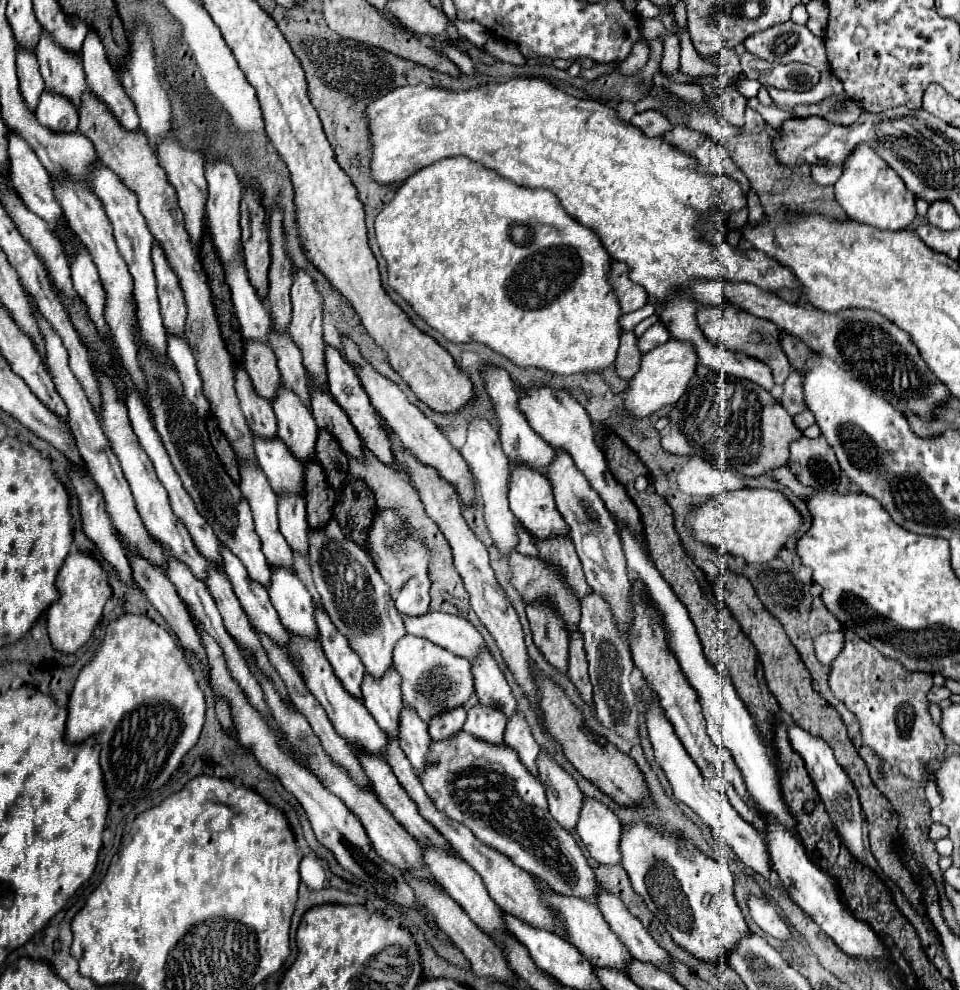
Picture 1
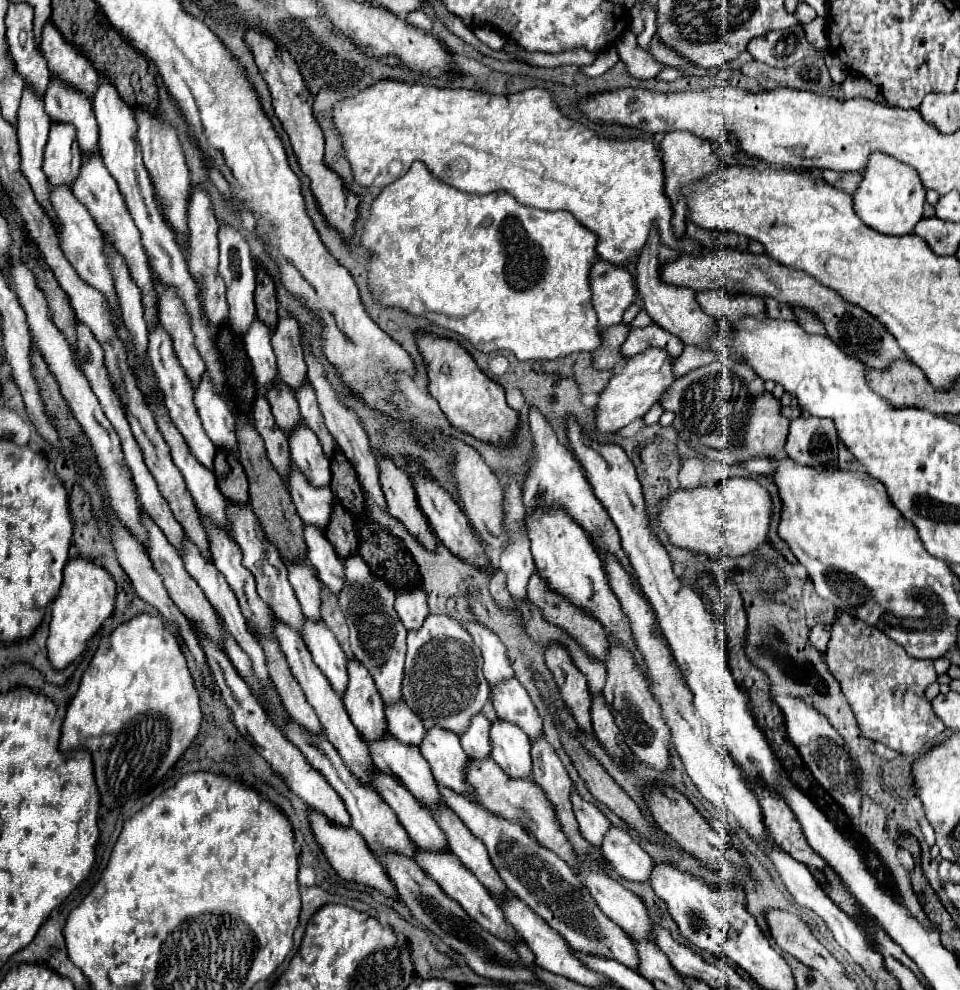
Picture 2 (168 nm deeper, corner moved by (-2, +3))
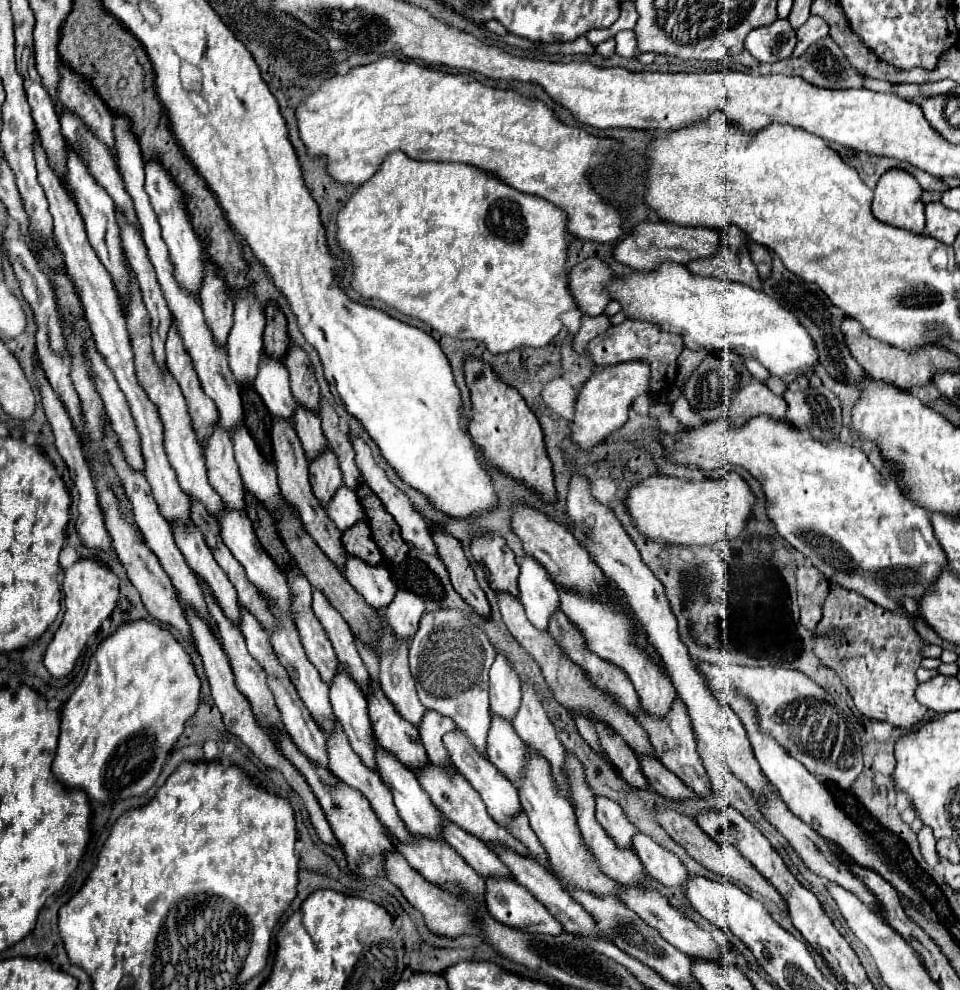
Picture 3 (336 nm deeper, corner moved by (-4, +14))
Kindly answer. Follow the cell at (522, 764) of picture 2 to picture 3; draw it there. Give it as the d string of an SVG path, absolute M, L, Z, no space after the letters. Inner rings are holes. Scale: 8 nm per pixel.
M526 746L524 758L526 758L526 764L524 764L520 786L518 786L518 798L520 798L522 810L526 812L526 816L530 820L530 828L536 832L540 844L548 852L548 858L550 858L554 870L560 876L564 876L568 880L568 884L578 886L582 890L588 890L594 894L614 894L618 884L614 880L606 878L598 870L598 864L594 862L594 858L590 858L590 854L586 852L586 848L580 840L578 828L576 828L574 810L572 810L570 802L558 794L554 778L550 778L552 776L550 764L546 762L546 758L542 758L542 754L536 754L528 746Z

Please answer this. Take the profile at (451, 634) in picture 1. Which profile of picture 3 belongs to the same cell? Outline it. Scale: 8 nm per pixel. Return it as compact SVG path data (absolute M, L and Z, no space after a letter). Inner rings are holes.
M498 652L490 668L490 710L510 720L518 708L520 678L510 660Z

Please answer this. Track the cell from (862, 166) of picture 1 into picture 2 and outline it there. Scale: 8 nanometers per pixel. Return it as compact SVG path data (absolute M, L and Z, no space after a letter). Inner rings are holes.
M872 153L868 167L864 171L864 179L852 197L854 197L856 215L868 227L884 235L908 235L914 231L914 225L922 219L924 201L926 201L924 195L926 189L922 187L918 173L910 165L904 165L884 153Z

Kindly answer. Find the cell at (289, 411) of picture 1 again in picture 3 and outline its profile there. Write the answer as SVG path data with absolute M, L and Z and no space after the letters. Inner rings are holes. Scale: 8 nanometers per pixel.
M324 450L310 462L308 472L312 492L324 506L330 500L330 494L334 494L334 490L338 490L338 486L342 484L342 472L336 454L332 450Z

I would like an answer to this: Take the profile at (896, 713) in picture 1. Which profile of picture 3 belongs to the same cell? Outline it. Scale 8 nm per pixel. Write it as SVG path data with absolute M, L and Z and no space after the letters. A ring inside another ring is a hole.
M832 586L830 594L822 606L820 626L816 628L816 654L824 666L832 668L840 676L840 680L848 688L856 708L870 720L888 722L892 726L900 726L900 728L908 728L908 730L914 728L918 722L922 722L928 708L916 700L914 692L918 686L916 670L920 668L924 646L926 644L922 642L920 634L914 630L912 622L906 616L888 614L880 606L866 602L866 598L862 598L860 594L854 594L842 586Z

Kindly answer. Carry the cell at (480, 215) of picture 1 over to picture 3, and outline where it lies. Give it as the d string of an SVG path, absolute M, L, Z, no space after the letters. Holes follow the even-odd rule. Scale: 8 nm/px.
M394 152L386 158L386 164L380 166L380 170L364 182L346 202L346 206L338 214L338 242L340 248L350 252L354 256L354 280L352 288L358 290L364 298L376 298L382 300L396 310L400 310L406 316L418 318L432 326L434 330L454 336L454 338L474 338L486 344L486 348L492 354L504 354L520 346L532 346L542 348L552 338L556 338L562 330L560 316L568 310L578 310L576 300L572 298L568 276L566 276L566 260L568 260L568 246L570 246L572 234L568 232L568 214L554 206L552 202L522 194L508 184L500 182L494 174L480 170L470 164L450 164L450 162L420 162L412 160L404 152Z

